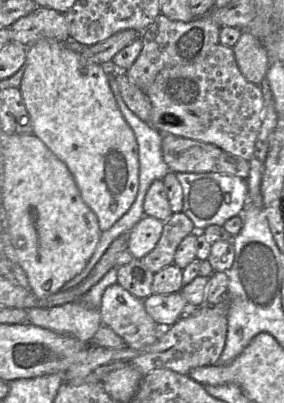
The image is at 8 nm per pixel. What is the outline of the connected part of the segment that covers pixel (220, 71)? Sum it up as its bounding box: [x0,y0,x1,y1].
[144,43,264,161]

